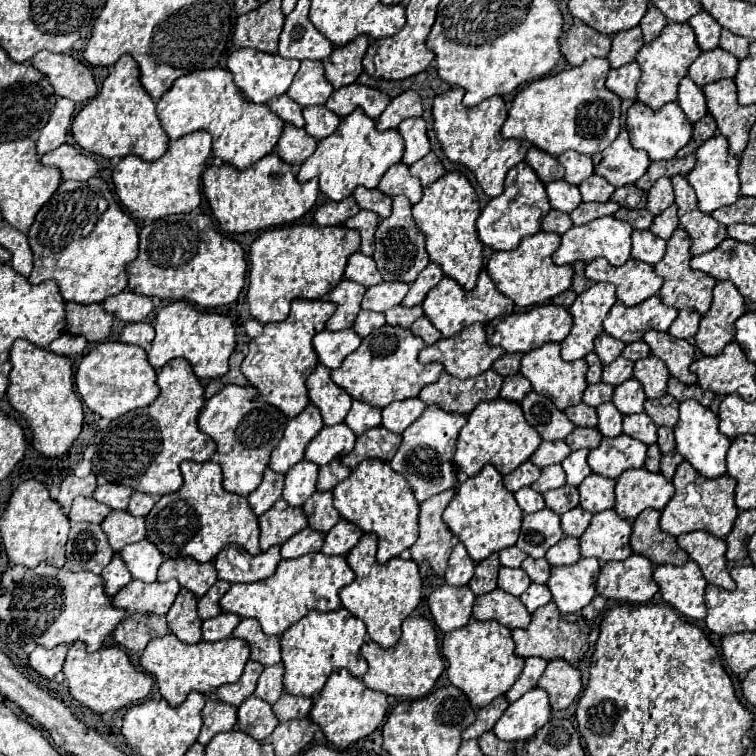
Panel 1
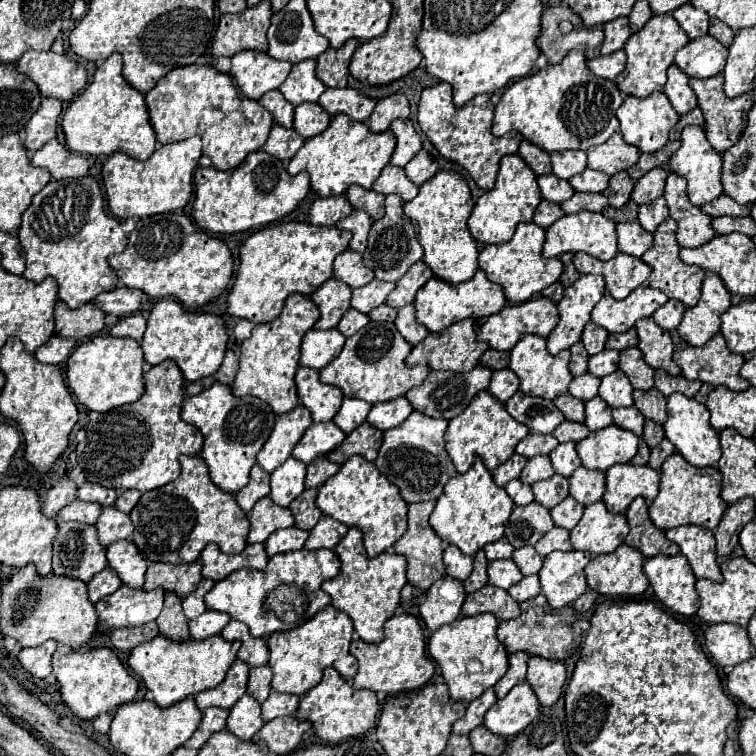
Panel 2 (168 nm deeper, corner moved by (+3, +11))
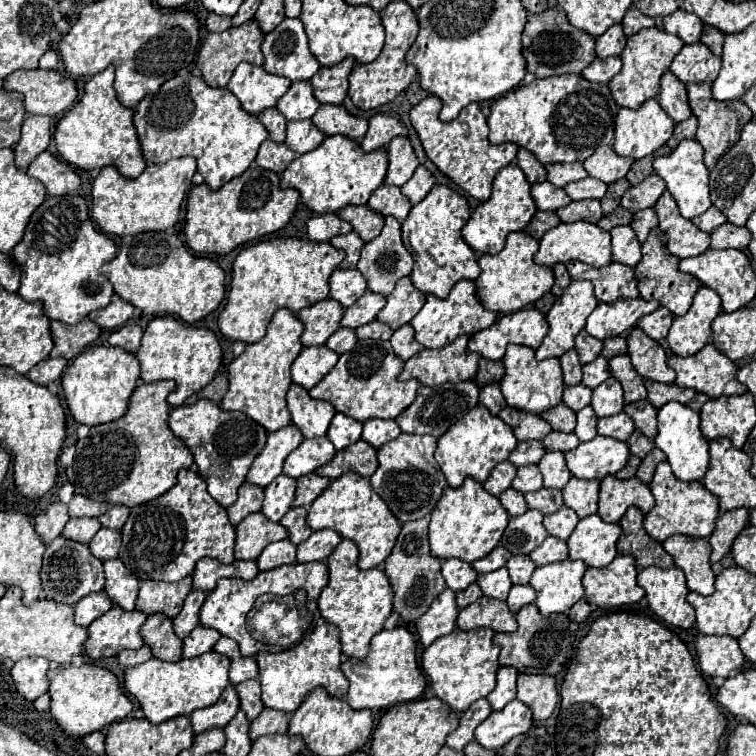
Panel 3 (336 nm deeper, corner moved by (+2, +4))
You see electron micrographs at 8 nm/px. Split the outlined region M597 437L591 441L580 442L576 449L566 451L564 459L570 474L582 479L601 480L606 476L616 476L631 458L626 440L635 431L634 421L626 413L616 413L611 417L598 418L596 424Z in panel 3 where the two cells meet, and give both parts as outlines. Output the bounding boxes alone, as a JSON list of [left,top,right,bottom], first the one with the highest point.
[[596,412,635,442],[563,435,631,480]]

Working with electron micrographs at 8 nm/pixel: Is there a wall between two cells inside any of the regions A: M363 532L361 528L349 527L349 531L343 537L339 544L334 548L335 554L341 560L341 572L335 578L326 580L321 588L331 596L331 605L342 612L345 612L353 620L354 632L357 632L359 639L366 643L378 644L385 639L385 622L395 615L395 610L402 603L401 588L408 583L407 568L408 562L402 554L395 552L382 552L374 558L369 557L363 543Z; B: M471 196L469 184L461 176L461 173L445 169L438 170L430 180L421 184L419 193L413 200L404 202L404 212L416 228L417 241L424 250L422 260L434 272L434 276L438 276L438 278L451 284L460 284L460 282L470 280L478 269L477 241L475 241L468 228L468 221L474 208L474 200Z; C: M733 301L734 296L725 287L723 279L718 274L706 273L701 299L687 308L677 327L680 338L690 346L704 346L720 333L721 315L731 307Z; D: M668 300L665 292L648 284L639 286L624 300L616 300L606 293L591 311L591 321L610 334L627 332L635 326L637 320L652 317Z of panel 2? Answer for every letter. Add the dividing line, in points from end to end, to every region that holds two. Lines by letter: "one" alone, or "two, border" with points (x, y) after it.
A: one
B: one
C: one
D: one

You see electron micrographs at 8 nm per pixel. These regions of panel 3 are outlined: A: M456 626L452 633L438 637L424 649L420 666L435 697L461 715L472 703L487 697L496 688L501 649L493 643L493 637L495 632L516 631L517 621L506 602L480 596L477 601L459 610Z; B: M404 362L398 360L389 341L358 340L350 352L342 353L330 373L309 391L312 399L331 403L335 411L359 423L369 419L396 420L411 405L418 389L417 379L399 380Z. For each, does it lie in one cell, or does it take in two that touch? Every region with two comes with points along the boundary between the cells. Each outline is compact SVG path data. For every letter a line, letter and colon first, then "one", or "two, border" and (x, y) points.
A: two, border (457, 628), (466, 630), (476, 627), (489, 627), (495, 631)
B: one

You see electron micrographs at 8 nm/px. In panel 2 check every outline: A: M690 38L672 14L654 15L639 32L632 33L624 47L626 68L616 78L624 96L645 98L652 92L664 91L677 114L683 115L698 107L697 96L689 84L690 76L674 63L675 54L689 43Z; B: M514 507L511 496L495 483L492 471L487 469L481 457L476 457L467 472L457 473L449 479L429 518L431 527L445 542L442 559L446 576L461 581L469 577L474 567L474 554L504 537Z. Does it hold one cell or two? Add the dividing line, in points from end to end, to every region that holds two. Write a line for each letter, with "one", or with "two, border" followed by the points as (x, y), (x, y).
A: two, border (673, 62), (666, 69), (667, 79), (663, 87), (664, 90)
B: two, border (445, 544), (453, 543), (464, 553), (473, 557)

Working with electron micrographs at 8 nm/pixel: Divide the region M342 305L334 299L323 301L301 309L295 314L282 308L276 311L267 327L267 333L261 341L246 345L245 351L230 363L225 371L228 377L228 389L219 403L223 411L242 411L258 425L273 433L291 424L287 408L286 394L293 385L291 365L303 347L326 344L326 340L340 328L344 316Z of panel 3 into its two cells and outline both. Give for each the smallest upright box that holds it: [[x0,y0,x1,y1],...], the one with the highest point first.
[[296,298,345,347],[219,308,302,433]]

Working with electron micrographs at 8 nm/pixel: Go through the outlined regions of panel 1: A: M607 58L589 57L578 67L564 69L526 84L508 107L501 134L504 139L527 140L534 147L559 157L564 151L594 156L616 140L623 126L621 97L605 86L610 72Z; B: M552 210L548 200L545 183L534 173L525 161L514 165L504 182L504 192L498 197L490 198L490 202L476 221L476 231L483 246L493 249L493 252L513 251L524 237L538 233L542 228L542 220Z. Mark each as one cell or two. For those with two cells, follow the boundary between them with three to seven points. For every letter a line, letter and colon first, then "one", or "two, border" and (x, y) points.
A: one
B: one

